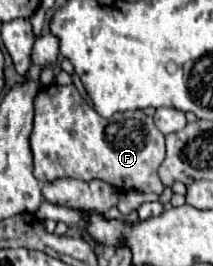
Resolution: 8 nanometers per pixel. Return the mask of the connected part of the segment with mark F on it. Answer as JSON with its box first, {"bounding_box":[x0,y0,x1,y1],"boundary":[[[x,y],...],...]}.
{"bounding_box":[30,84,164,194],"boundary":[[[50,84],[38,92],[34,100],[34,128],[30,134],[30,146],[34,154],[34,176],[40,182],[58,178],[80,178],[84,182],[90,182],[96,178],[114,186],[118,192],[138,190],[160,194],[164,190],[164,184],[158,178],[158,166],[164,160],[164,134],[156,128],[154,120],[146,116],[142,110],[128,112],[128,122],[124,114],[102,118],[96,110],[92,110],[84,102],[74,84],[70,86]]]}

